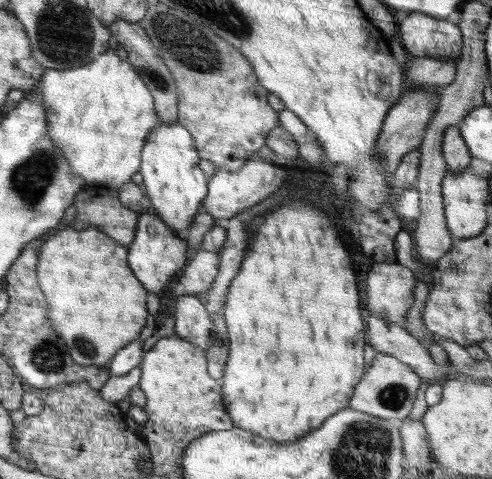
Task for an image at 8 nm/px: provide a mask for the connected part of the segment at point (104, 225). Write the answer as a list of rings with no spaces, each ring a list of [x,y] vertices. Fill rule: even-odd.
[[[87,184],[75,197],[74,206],[77,213],[71,228],[82,231],[90,226],[97,227],[126,248],[135,240],[139,213],[122,206],[110,192]]]

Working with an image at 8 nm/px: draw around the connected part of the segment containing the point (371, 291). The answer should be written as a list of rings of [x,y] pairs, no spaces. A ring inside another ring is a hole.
[[[394,263],[376,264],[368,276],[366,294],[372,314],[398,322],[407,316],[415,295],[415,274],[405,266]]]

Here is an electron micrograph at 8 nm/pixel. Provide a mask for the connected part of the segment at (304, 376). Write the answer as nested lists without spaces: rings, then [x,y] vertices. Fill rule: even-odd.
[[[288,204],[288,206],[278,206],[268,216],[264,216],[264,228],[256,230],[256,244],[250,246],[238,276],[232,279],[227,290],[227,298],[228,300],[224,305],[224,318],[230,346],[228,346],[229,354],[220,383],[224,408],[234,427],[237,426],[252,434],[258,434],[264,440],[296,442],[304,434],[320,428],[326,418],[330,418],[332,414],[336,414],[342,408],[349,406],[348,400],[351,399],[355,386],[361,381],[367,368],[361,349],[362,336],[360,336],[366,326],[364,326],[360,315],[360,302],[358,301],[360,296],[358,296],[358,288],[356,288],[356,272],[352,270],[352,260],[348,256],[348,250],[342,244],[338,230],[334,230],[334,224],[324,216],[322,210],[308,206],[308,204],[302,204],[300,208],[292,208]]]

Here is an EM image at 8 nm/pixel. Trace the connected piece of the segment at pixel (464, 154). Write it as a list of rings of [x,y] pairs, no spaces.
[[[457,125],[449,126],[444,131],[442,154],[447,172],[460,174],[465,168],[469,167],[472,156],[470,156],[468,147],[465,145]]]

